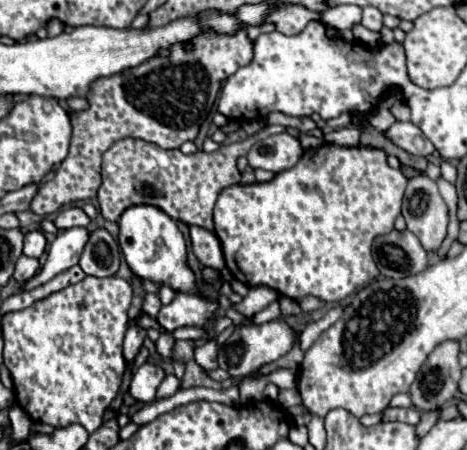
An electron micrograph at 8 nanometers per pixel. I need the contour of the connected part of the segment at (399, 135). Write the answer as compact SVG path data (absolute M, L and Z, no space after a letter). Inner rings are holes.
M395 122L385 134L393 144L415 156L429 156L435 150L433 144L423 136L419 126L415 126L413 122Z

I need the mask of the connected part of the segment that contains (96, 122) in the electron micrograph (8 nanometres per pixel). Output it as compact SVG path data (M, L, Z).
M241 30L235 36L201 34L193 40L193 46L191 52L185 52L183 44L175 44L169 58L155 56L137 68L101 78L91 86L87 96L89 110L71 116L73 138L67 158L61 162L55 178L45 182L31 202L35 214L51 214L75 200L95 198L101 184L101 156L117 140L131 136L171 150L197 138L223 80L251 62L253 42Z

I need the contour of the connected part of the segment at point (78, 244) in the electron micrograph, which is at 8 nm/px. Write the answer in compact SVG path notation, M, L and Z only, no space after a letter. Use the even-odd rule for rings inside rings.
M69 228L69 230L59 232L55 242L49 246L47 262L45 262L43 270L37 276L33 276L29 282L25 282L25 290L37 288L37 286L49 282L59 272L75 266L79 262L79 256L81 256L87 240L89 240L87 228Z

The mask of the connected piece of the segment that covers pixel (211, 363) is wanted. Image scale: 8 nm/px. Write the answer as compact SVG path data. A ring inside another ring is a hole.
M207 340L201 348L195 348L195 362L207 372L217 370L217 344L215 344L215 340Z

